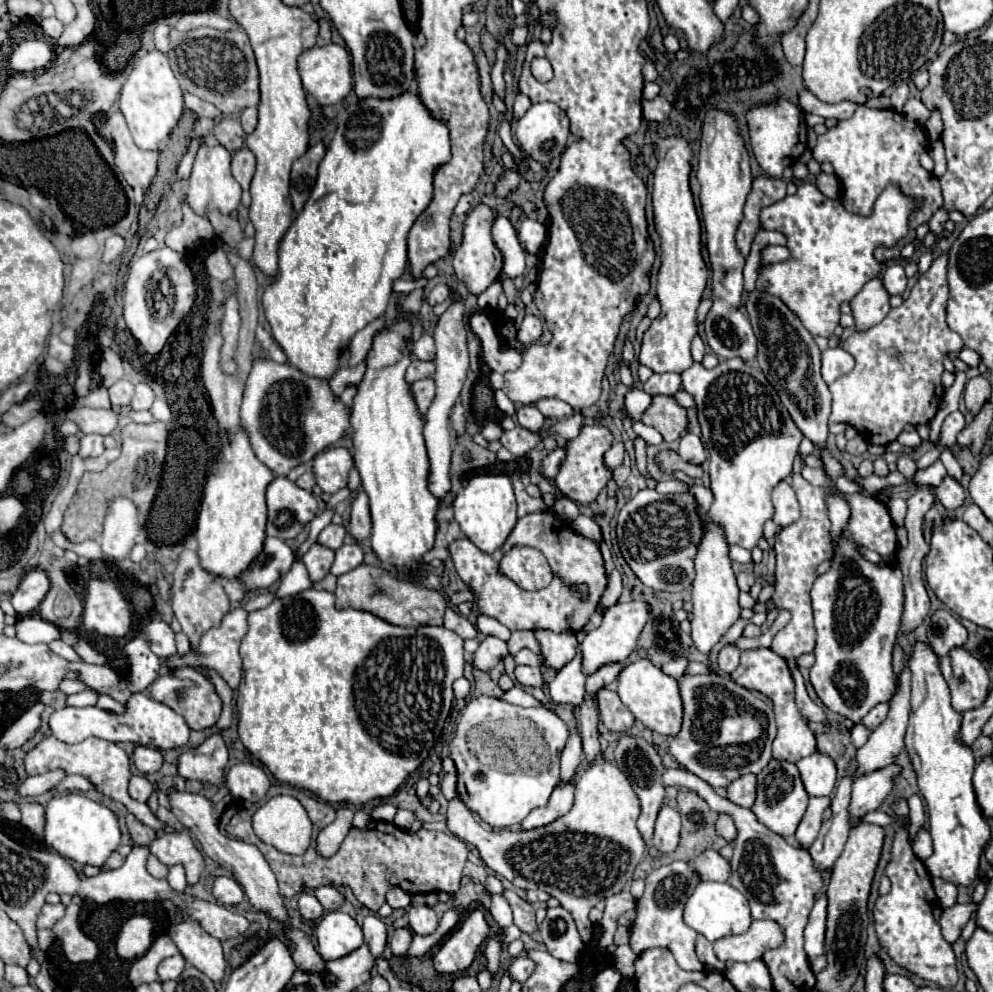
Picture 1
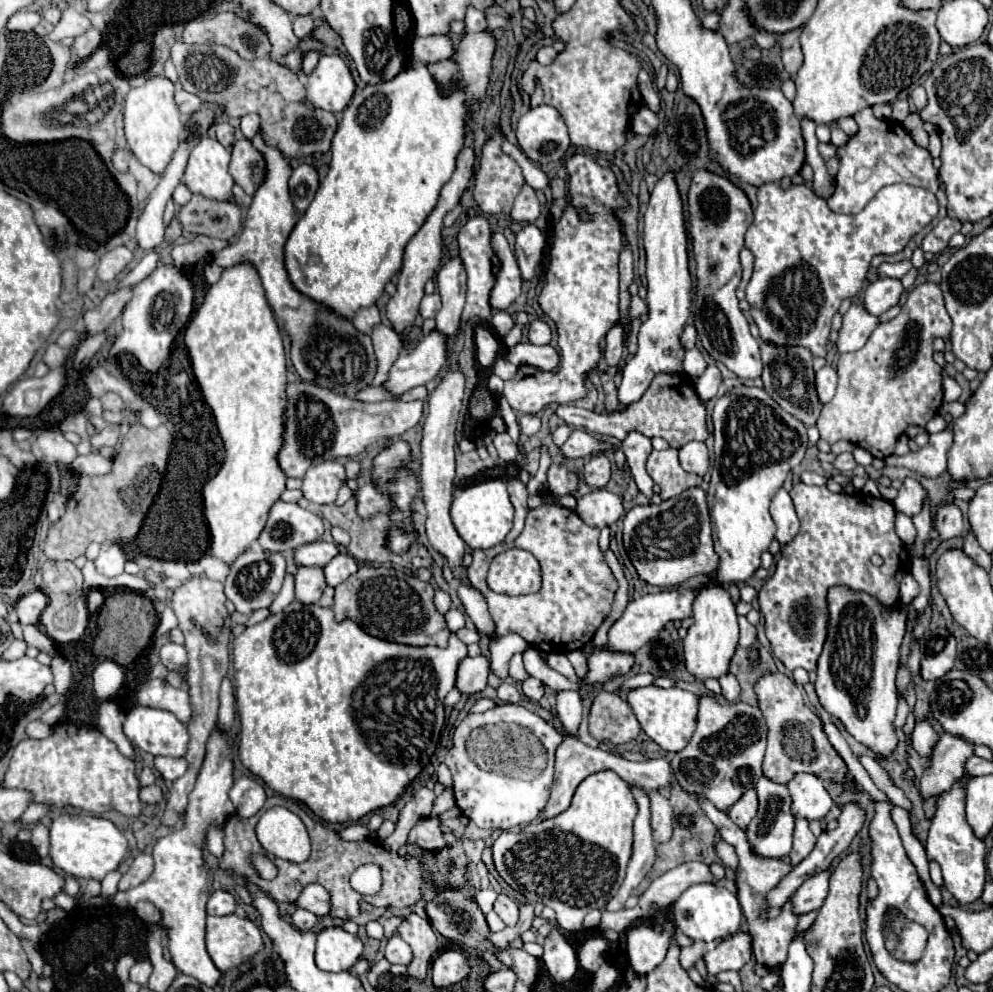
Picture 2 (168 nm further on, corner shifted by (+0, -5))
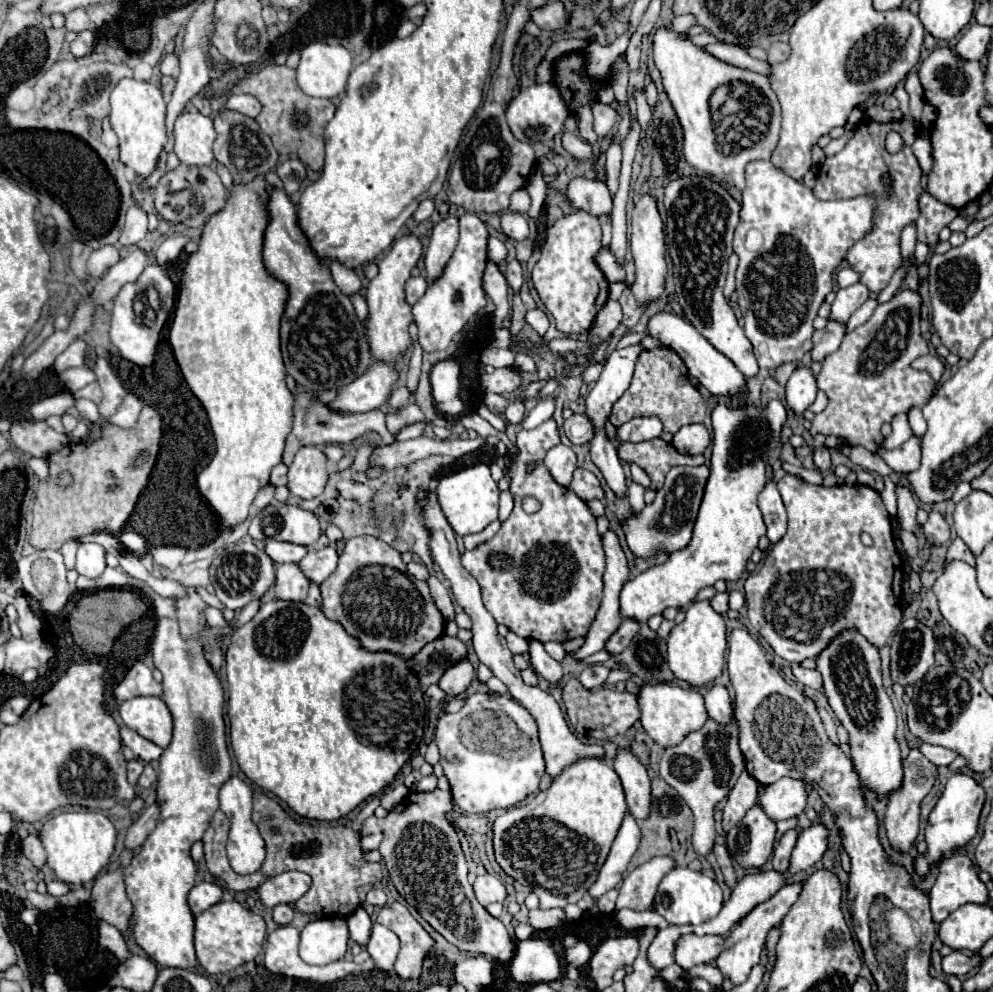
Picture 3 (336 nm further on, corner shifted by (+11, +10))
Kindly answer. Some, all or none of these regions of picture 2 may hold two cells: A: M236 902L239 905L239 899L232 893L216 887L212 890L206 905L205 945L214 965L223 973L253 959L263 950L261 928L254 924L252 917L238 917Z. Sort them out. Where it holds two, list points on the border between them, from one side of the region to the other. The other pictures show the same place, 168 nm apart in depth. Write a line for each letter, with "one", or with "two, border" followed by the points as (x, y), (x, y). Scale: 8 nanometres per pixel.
A: two, border (236, 913), (221, 915), (207, 914)

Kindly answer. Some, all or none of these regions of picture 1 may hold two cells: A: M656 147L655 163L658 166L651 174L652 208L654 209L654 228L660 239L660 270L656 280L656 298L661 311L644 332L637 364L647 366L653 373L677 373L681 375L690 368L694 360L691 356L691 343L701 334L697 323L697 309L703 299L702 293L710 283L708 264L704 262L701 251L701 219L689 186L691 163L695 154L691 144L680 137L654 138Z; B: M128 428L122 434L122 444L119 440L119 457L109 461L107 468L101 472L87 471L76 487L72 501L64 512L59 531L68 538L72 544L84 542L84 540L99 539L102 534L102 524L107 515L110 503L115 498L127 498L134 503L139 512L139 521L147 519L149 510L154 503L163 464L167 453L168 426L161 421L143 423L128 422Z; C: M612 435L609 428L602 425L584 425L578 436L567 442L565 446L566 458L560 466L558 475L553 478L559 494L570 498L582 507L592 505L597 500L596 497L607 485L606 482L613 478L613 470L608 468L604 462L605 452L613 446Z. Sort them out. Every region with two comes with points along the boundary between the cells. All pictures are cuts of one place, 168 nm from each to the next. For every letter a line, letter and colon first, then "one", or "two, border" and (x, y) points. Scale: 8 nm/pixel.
A: one
B: one
C: one

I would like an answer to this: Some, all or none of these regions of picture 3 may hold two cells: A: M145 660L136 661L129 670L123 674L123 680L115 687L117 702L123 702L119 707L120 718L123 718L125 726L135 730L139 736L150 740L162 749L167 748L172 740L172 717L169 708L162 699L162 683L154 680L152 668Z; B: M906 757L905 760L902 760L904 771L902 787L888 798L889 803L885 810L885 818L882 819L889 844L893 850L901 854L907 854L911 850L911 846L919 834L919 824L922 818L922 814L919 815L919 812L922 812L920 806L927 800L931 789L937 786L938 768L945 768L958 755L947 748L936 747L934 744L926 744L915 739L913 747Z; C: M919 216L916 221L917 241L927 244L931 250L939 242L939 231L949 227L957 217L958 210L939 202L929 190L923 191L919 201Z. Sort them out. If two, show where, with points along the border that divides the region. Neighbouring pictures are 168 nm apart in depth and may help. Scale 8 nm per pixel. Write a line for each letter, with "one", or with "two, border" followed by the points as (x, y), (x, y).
A: two, border (161, 697), (138, 696), (131, 697), (123, 702)
B: two, border (913, 747), (916, 747), (932, 763), (939, 767)
C: one

